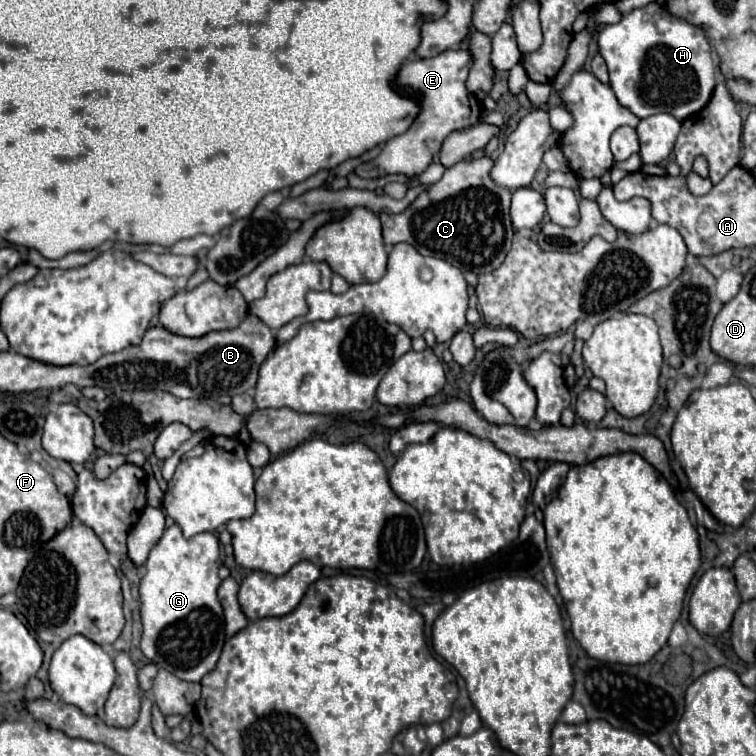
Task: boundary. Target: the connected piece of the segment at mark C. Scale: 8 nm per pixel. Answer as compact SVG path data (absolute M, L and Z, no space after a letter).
M487 156L461 160L447 168L437 184L423 190L407 210L399 214L381 214L385 244L407 242L423 256L443 258L475 274L495 270L511 248L513 226L509 218L511 192L491 180L491 166L493 160Z

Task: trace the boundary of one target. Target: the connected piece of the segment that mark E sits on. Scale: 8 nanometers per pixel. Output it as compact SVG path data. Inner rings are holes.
M445 50L435 58L405 62L399 68L391 86L407 96L417 98L419 114L405 134L387 140L379 156L373 162L359 164L355 168L355 174L361 178L379 178L387 174L417 176L425 172L425 168L431 164L435 152L439 152L441 142L445 140L447 134L479 122L483 104L465 90L465 80L467 80L471 62L473 58L467 50Z

